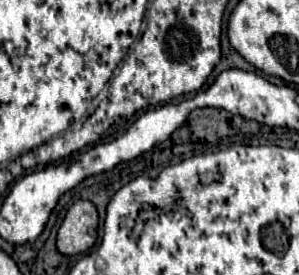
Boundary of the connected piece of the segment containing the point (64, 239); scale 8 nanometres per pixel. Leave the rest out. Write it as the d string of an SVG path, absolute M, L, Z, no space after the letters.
M78 200L76 204L72 204L58 230L56 248L66 256L74 256L94 246L96 236L98 236L98 210L90 200Z

